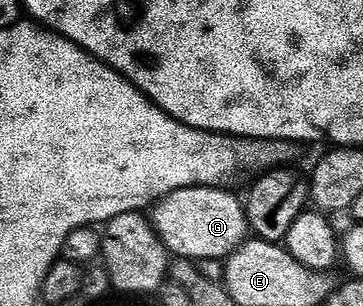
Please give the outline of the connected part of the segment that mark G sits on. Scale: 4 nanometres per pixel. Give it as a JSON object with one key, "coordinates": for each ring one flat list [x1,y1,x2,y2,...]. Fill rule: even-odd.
{"coordinates":[[189,186,186,190,176,190,152,207,151,221,170,255,190,260,224,260,246,241,250,233,242,199,215,186]]}

